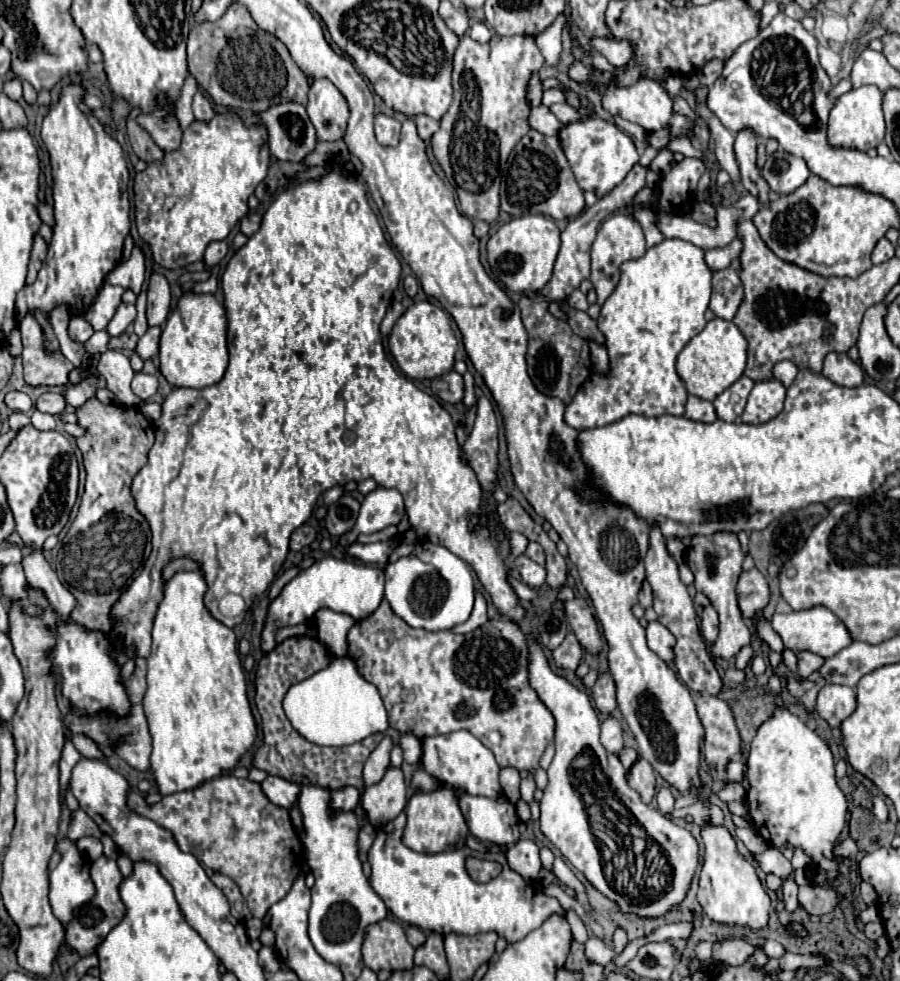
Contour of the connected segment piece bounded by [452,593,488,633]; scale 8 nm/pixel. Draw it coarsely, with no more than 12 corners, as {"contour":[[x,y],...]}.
{"contour":[[476,593],[476,603],[470,619],[454,633],[470,633],[488,621],[486,601]]}

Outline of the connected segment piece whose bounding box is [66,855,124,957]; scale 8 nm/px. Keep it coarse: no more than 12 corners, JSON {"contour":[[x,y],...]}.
{"contour":[[92,861],[96,895],[66,925],[82,957],[122,921],[116,861]]}

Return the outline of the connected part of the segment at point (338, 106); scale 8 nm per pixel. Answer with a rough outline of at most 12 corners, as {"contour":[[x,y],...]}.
{"contour":[[314,79],[308,117],[318,141],[344,137],[348,103],[328,79]]}

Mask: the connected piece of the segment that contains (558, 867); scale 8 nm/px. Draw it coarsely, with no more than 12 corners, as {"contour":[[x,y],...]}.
{"contour":[[554,859],[552,873],[576,893],[584,885],[574,877],[570,867],[560,859]]}

